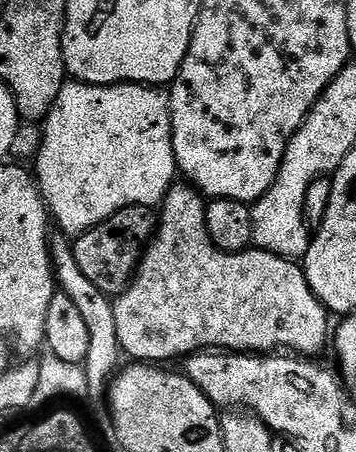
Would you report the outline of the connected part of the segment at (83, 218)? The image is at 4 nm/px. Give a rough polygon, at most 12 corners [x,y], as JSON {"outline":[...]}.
{"outline":[[70,80],[35,168],[56,228],[160,206],[168,92]]}

